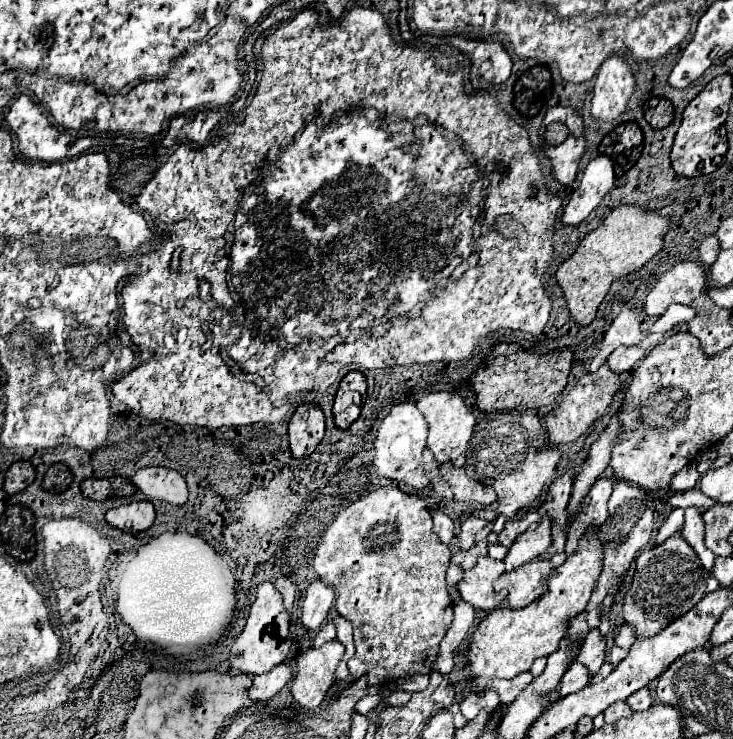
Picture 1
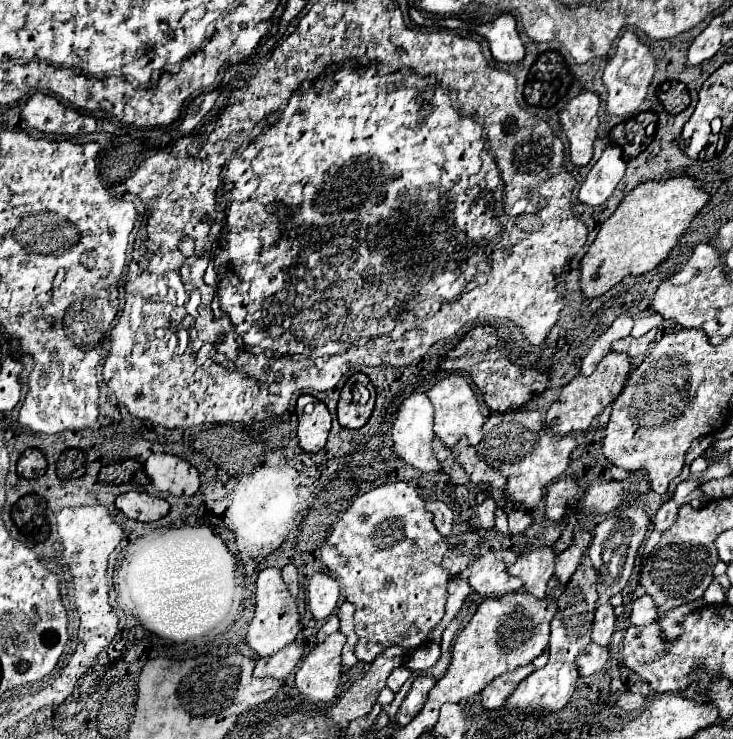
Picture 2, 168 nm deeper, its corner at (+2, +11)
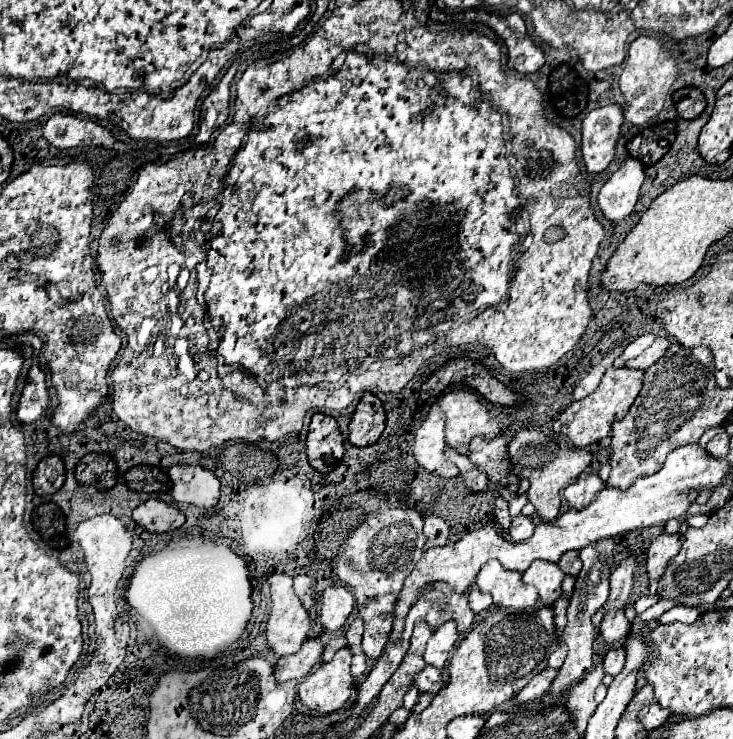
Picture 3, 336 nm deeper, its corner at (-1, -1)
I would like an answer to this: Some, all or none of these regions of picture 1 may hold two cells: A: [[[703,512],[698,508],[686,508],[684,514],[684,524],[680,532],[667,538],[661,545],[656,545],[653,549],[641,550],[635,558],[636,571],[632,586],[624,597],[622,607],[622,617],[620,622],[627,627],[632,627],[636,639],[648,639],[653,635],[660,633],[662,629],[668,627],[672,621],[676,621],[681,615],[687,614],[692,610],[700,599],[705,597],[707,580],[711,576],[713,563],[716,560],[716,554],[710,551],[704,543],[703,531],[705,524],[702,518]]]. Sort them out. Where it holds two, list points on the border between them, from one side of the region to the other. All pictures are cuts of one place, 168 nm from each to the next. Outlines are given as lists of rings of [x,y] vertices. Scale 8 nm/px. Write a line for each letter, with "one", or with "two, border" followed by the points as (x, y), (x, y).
A: two, border (680, 531), (680, 534), (690, 545), (701, 564), (710, 572)

